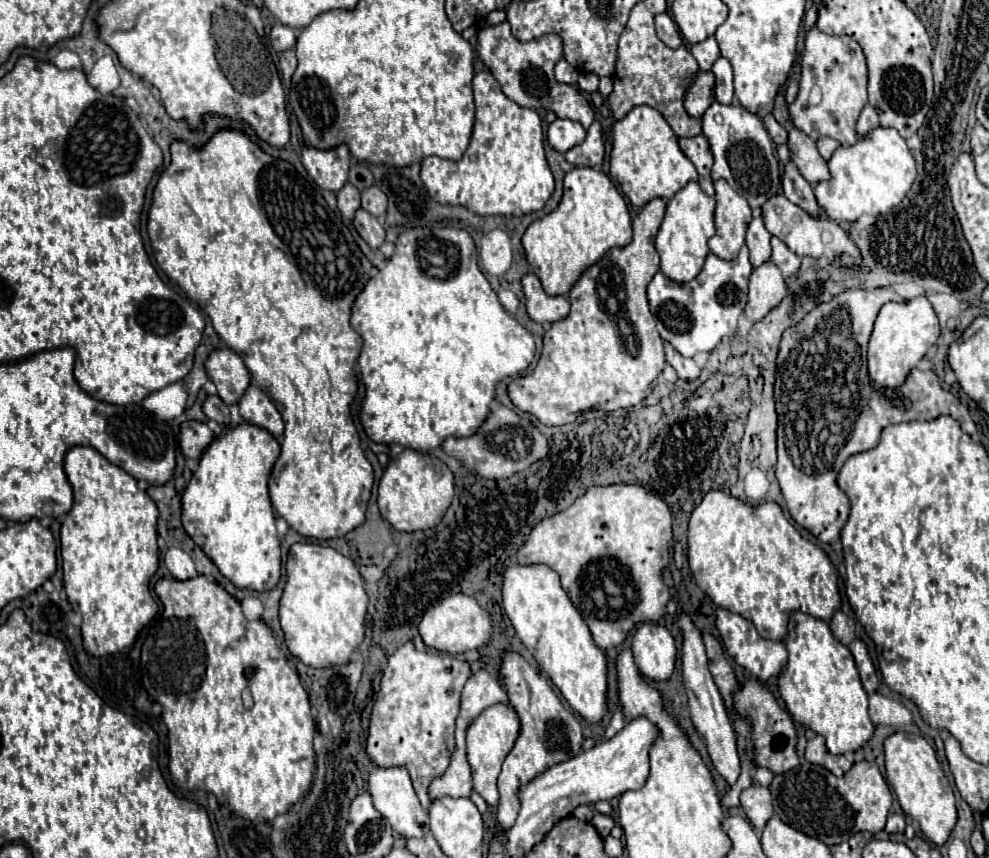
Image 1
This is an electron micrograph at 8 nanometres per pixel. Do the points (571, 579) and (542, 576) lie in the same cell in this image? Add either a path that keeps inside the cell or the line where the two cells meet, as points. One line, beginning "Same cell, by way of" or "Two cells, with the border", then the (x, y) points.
Two cells, with the border (515, 563), (517, 565), (532, 565), (537, 562), (545, 564), (554, 570), (560, 576), (564, 592), (570, 597), (576, 610), (580, 612), (590, 631)

